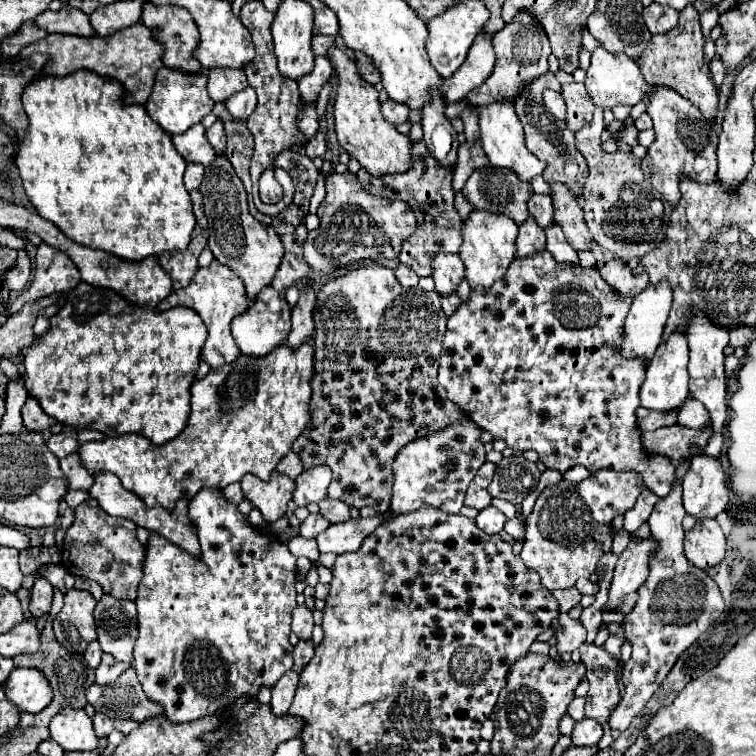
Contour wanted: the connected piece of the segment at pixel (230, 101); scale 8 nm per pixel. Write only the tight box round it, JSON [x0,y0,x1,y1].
[225,88,255,122]

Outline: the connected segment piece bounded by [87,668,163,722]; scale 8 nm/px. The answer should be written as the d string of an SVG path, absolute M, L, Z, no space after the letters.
M133 668L125 670L109 686L91 684L89 690L87 690L87 700L97 712L101 712L109 718L143 722L151 716L161 716L163 714L163 708L159 704L153 704L145 696Z

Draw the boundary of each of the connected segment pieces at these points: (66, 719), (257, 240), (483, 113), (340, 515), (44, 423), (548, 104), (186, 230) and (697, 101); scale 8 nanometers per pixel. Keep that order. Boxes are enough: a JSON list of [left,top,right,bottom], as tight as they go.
[[51,708,99,752],[199,156,281,300],[477,104,545,182],[319,498,351,524],[23,396,55,432],[543,90,565,120],[15,70,195,262],[639,4,719,122]]

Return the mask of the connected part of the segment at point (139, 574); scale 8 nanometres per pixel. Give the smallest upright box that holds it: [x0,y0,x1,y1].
[63,502,145,600]

